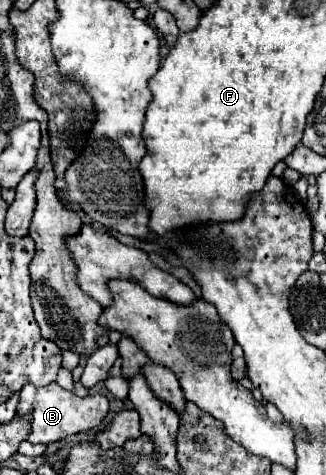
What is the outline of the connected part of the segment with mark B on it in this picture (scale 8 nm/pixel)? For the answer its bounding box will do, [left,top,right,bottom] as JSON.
[16,384,108,444]

